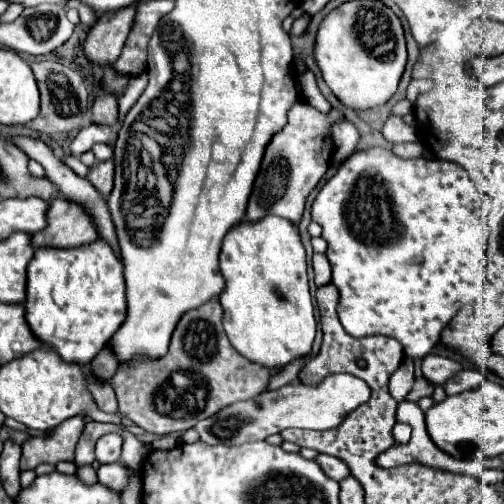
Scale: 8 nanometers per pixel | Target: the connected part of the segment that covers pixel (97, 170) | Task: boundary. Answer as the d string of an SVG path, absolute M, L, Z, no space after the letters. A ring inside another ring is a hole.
M104 160L104 162L96 162L90 172L86 174L86 180L104 196L108 198L108 194L112 192L112 182L114 182L114 160Z

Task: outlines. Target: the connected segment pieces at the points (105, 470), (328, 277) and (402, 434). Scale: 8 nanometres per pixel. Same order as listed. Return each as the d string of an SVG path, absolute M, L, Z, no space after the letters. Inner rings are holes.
M116 462L116 464L102 464L98 468L98 480L102 486L108 486L110 490L120 490L124 488L126 480L128 480L130 468Z
M314 254L312 256L312 266L314 266L314 282L316 286L324 286L324 284L330 284L332 282L332 272L330 272L330 264L328 264L328 258L324 254Z
M396 424L392 428L392 436L398 444L406 444L410 440L410 432L412 432L412 428L408 424Z

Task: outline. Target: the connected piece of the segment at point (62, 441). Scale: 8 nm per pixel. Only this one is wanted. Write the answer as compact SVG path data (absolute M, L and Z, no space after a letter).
M78 414L64 420L52 432L28 438L22 444L20 468L34 470L42 462L48 462L48 464L58 464L62 460L74 462L74 446L84 430L84 424L86 424L86 416Z

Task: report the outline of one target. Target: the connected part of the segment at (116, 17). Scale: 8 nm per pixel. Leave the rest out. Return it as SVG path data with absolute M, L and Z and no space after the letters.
M136 4L128 8L120 8L120 12L106 12L98 16L98 22L90 28L84 52L90 62L98 64L114 64L120 56L128 32L134 24Z

